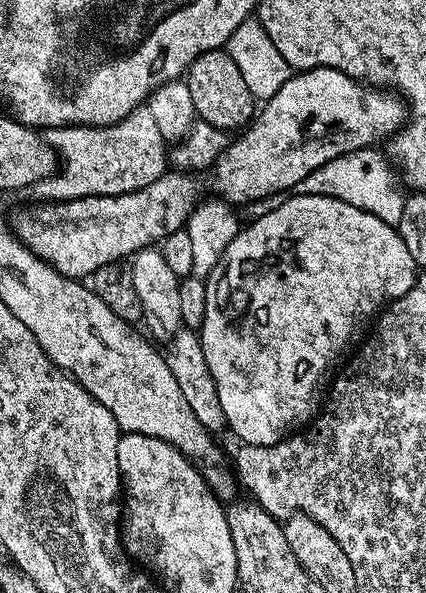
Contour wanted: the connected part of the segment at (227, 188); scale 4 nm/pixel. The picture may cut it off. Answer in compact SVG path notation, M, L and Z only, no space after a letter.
M309 68L300 71L298 74L293 74L286 82L285 86L281 86L281 90L277 90L277 94L273 94L273 98L269 98L258 109L257 115L242 129L239 140L232 139L227 147L219 153L219 159L213 165L215 171L215 188L220 197L226 203L232 206L246 206L253 203L255 200L263 199L269 195L277 195L279 193L290 193L295 189L297 184L302 179L308 178L313 170L317 170L319 166L324 166L325 163L332 161L335 158L340 158L342 155L349 154L353 151L361 151L370 149L372 146L378 145L378 140L386 141L388 138L395 135L409 119L409 109L402 99L394 91L380 90L375 86L368 86L366 83L354 80L352 76L346 76L341 70L336 68Z

